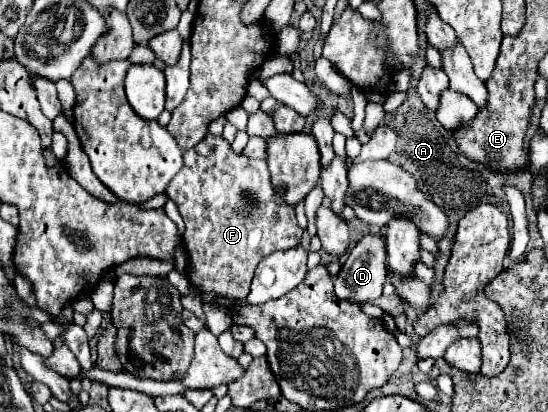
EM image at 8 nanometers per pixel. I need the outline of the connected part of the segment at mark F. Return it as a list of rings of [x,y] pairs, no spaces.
[[[207,134],[197,146],[183,152],[183,168],[167,186],[165,194],[179,206],[185,220],[185,250],[189,256],[187,278],[215,298],[229,298],[231,302],[245,298],[250,292],[253,272],[257,264],[275,250],[295,248],[303,230],[297,226],[295,208],[279,200],[271,188],[271,176],[265,160],[251,160],[243,154],[235,154],[231,144],[223,136]]]

